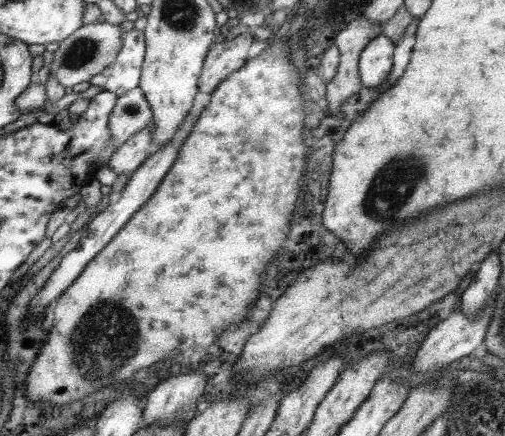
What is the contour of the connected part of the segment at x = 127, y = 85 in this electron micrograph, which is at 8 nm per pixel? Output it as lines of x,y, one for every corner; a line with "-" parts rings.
133,29
121,33
121,50
117,59
101,73
91,77
89,82
116,96
125,95
141,83
145,57
146,37
143,31

